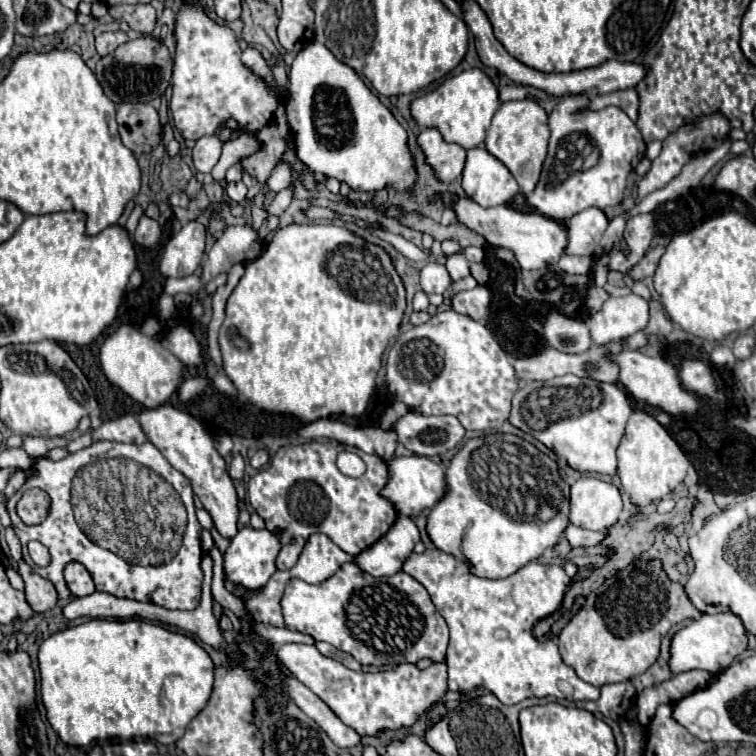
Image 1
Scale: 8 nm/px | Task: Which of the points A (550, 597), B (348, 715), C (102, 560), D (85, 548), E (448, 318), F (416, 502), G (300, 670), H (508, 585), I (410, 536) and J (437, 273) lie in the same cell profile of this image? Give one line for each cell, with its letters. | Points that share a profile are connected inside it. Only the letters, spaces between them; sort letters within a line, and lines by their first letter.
A H
B G
C D
E
F
I
J

